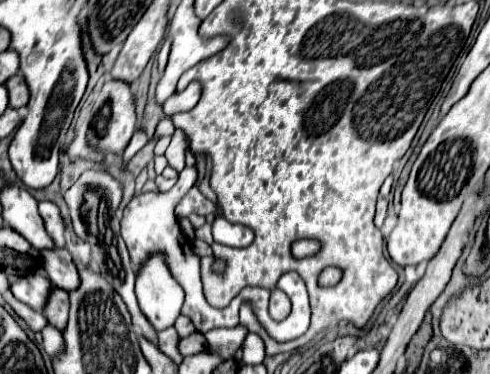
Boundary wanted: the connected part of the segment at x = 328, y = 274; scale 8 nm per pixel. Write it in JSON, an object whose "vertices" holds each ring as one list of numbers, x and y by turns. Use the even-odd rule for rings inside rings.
{"vertices":[[327,266,327,268,323,268,323,272,319,274,319,286,321,286,321,288,335,286,335,284,343,278,343,270,339,268,339,272,337,272,337,270,333,270,333,268,337,268,337,266]]}

